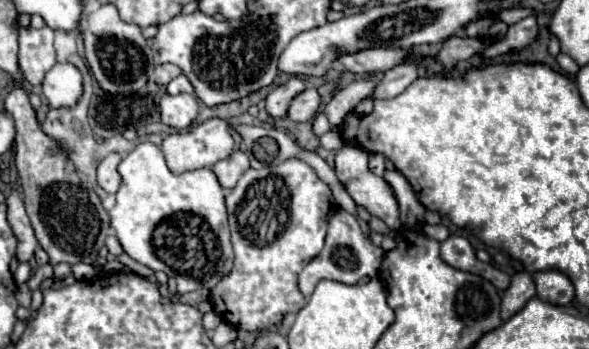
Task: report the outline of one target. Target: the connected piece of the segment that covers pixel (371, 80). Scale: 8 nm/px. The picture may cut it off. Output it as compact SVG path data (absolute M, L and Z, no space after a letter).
M372 74L368 78L362 78L362 80L356 80L352 84L348 84L346 88L342 88L332 100L330 104L326 104L324 108L324 114L328 116L330 120L330 126L332 126L332 132L340 134L342 132L342 124L344 124L344 118L348 114L354 112L354 108L358 106L358 102L362 102L376 86L376 82L382 78L382 74Z

